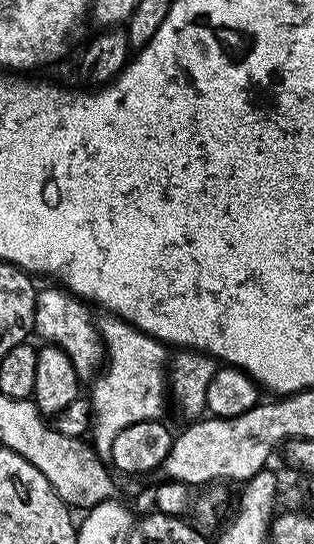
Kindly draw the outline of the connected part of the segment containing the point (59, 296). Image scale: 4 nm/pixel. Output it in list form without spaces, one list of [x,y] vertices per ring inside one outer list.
[[[66,289],[54,290],[40,290],[35,296],[34,334],[39,334],[48,344],[65,349],[80,380],[91,381],[99,375],[105,362],[104,343],[96,327],[96,320],[87,312],[88,304],[79,296],[72,295]]]

